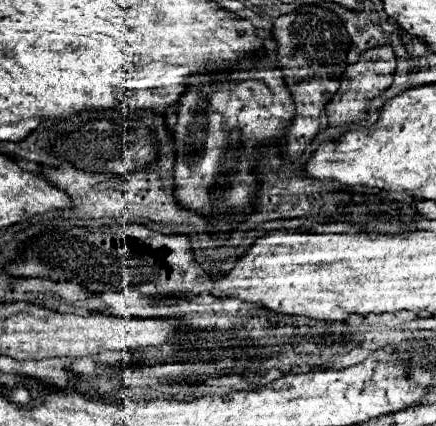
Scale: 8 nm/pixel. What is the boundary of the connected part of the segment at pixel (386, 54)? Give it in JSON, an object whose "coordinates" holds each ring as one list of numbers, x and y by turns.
{"coordinates":[[383,44,383,46,375,46,375,48,369,48,367,52,363,52,363,56,377,56,377,60,391,60,391,64,395,64,395,54,393,54,393,48]]}

